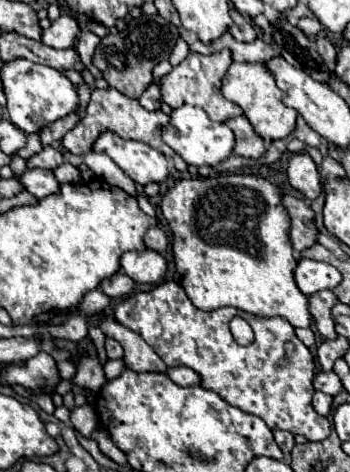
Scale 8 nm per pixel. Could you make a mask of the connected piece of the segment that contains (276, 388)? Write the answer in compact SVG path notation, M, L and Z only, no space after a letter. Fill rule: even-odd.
M175 281L129 295L115 305L113 315L117 323L141 335L167 367L185 365L195 369L205 389L219 393L229 405L261 417L269 429L283 429L303 435L309 441L323 441L329 435L327 417L317 415L311 407L311 395L315 391L311 383L315 375L313 355L285 319L257 319L235 307L201 311ZM235 315L243 317L255 333L255 341L249 347L237 345L229 331L229 321Z

